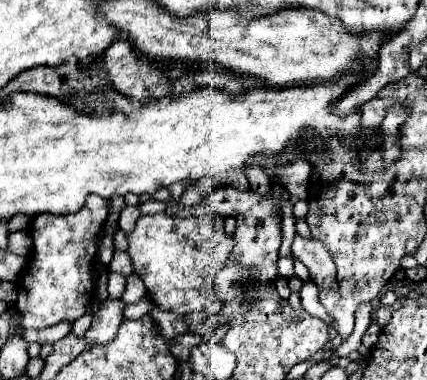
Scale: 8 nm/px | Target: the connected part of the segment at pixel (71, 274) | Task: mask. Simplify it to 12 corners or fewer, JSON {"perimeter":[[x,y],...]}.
{"perimeter":[[106,199],[32,219],[24,329],[86,313]]}

